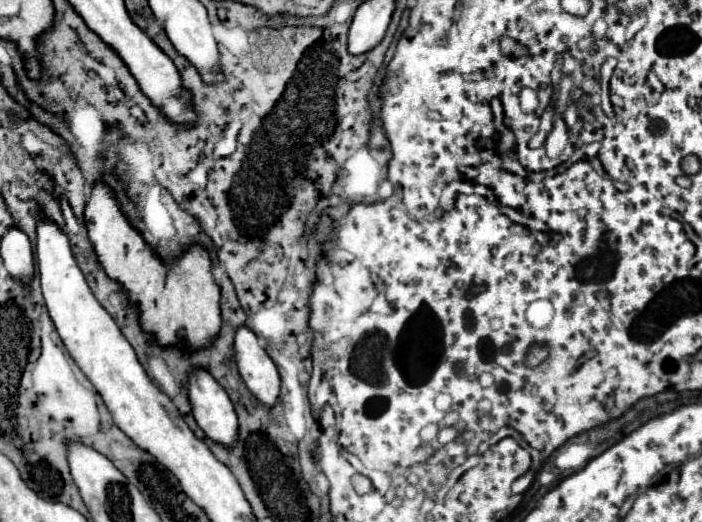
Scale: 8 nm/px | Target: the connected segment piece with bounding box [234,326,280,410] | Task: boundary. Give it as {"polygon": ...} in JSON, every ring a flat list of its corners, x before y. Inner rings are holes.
{"polygon":[[246,326,238,328,234,350,238,372,248,390,258,402,262,402,262,406,268,410,274,408,280,396,280,374,276,370,276,364,266,354,264,346,258,342,256,334]]}

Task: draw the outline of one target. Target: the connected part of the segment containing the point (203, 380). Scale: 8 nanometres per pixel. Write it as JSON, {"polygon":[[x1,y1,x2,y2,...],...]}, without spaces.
{"polygon":[[202,368,190,376,190,404,198,426,210,440,222,446,234,446,238,440,234,406,226,390]]}

